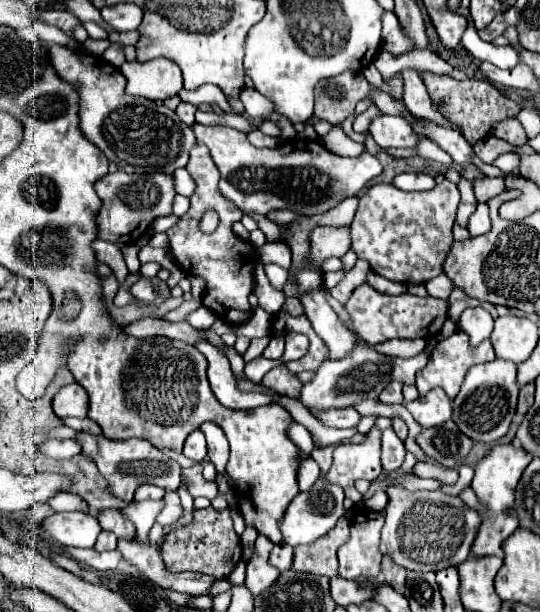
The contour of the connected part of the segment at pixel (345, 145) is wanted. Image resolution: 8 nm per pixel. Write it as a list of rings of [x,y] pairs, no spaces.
[[[332,127],[332,131],[328,135],[322,137],[322,143],[328,151],[336,153],[336,155],[344,155],[344,157],[356,157],[360,155],[364,149],[364,145],[360,143],[354,143],[348,135],[344,135],[344,131],[338,127]]]

